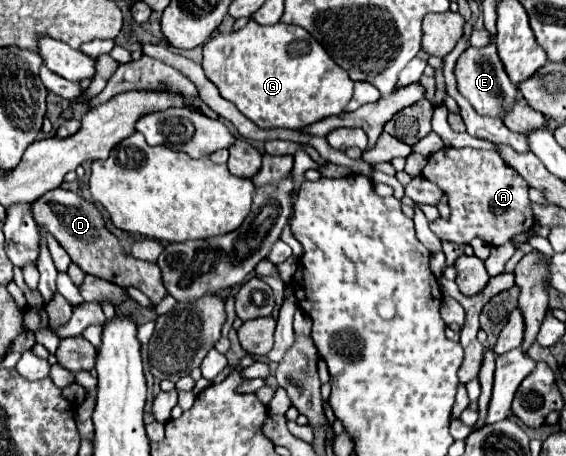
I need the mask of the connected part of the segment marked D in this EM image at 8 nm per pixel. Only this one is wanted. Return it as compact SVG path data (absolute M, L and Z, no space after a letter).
M47 192L45 196L37 198L31 204L31 212L33 212L35 222L39 226L47 228L47 232L67 250L71 260L83 272L101 276L123 288L135 286L151 300L153 306L157 306L167 296L167 290L161 282L159 266L151 264L151 262L141 262L141 260L133 258L131 254L123 252L119 240L105 228L103 216L95 208L93 202L87 202L85 198L81 198L73 192Z

